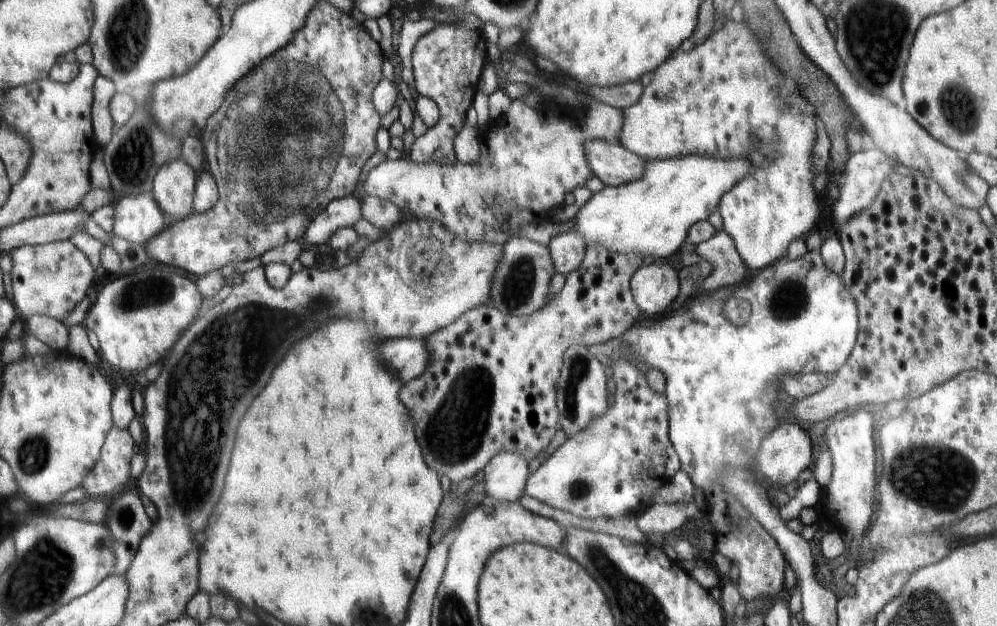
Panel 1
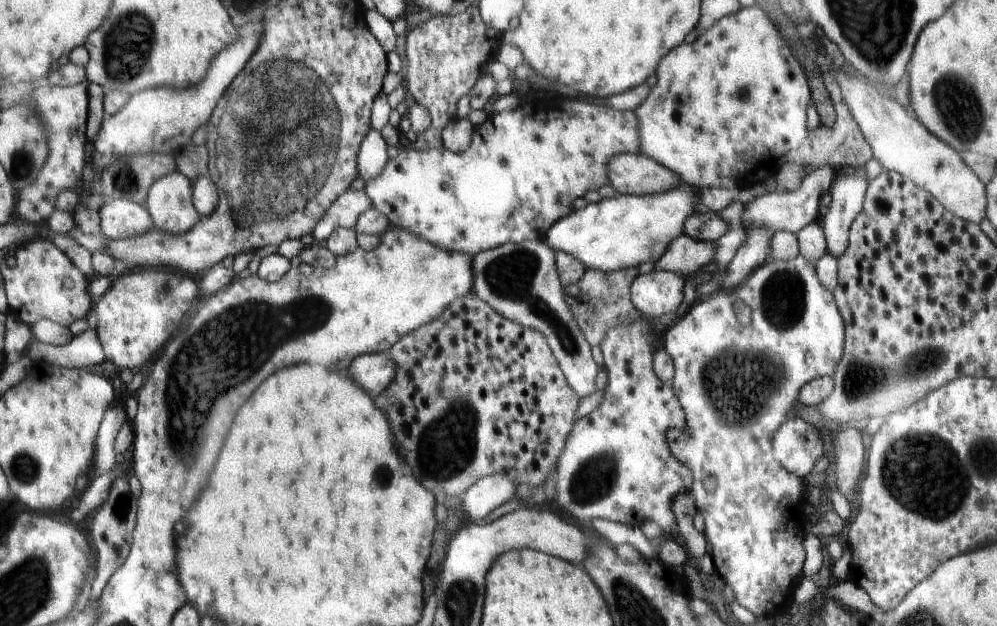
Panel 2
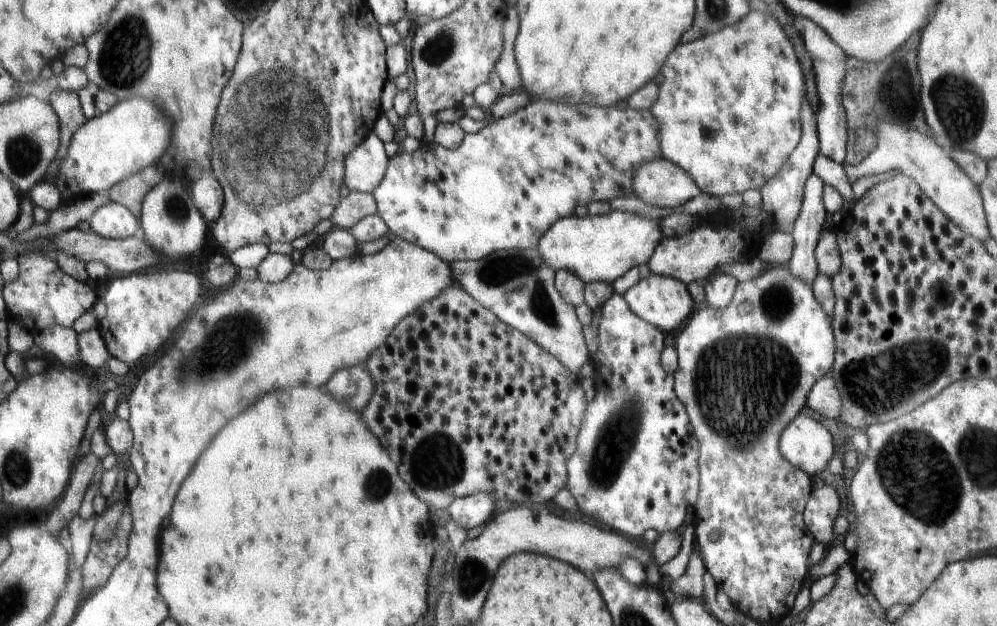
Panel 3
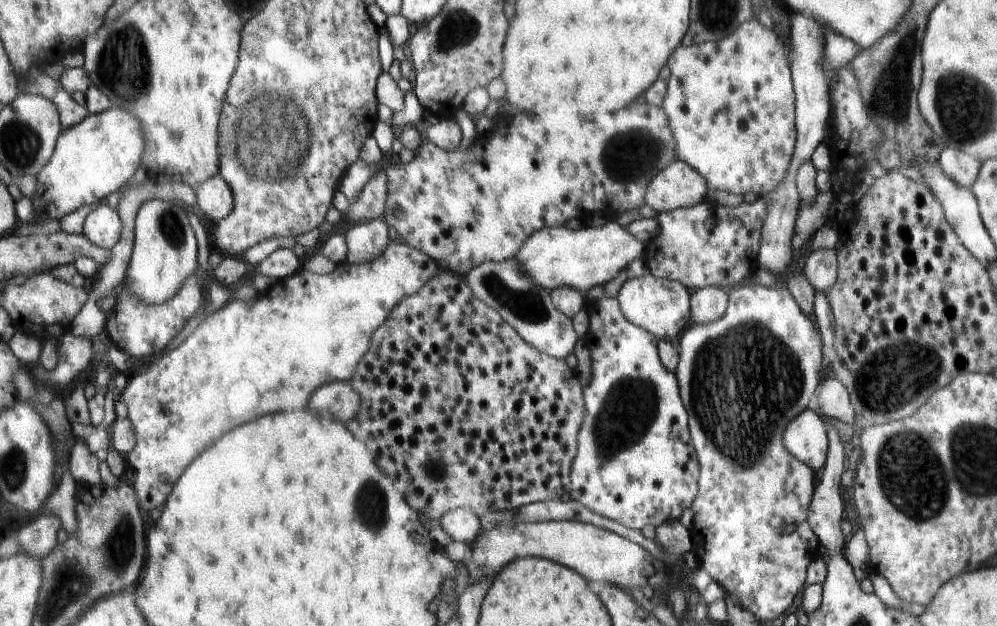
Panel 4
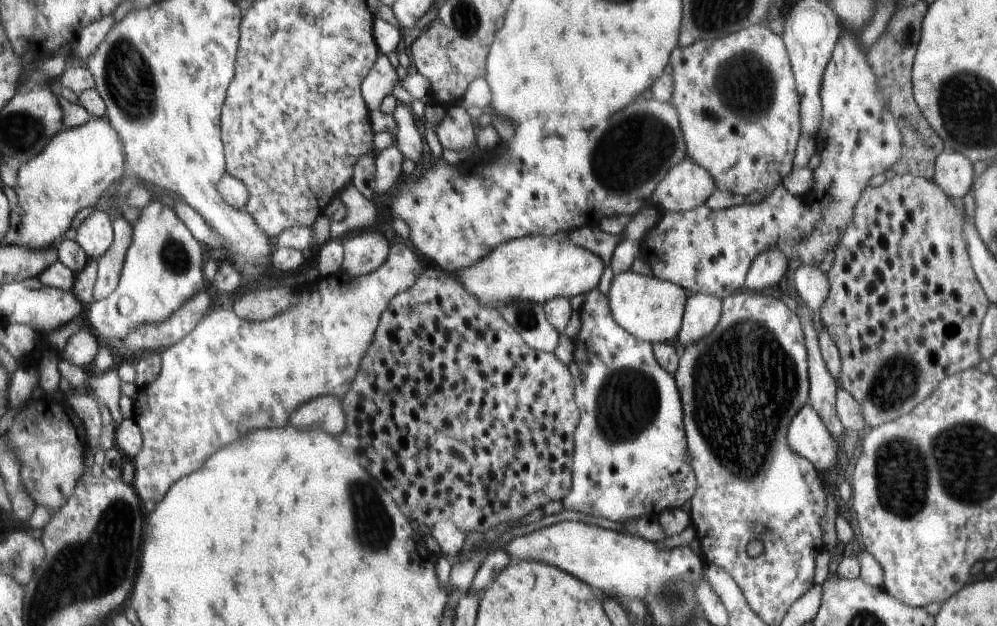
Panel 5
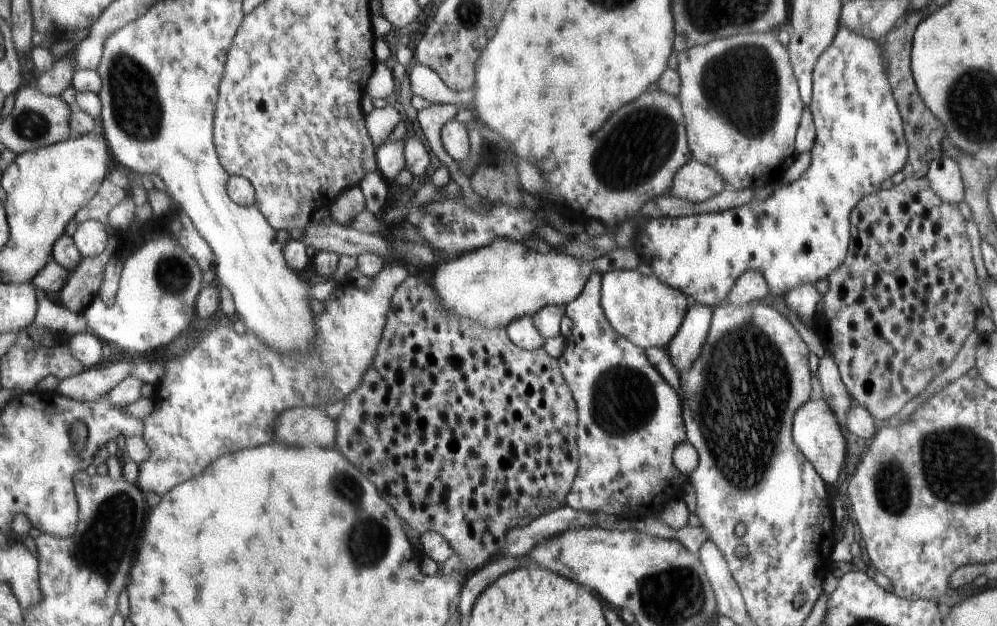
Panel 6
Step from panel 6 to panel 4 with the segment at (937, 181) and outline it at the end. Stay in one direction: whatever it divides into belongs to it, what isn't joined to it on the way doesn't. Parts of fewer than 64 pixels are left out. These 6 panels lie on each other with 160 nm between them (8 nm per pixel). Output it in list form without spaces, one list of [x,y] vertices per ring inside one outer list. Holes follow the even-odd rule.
[[[948,146],[943,148],[937,163],[945,177],[965,189],[971,188],[981,169],[981,162],[969,152]]]

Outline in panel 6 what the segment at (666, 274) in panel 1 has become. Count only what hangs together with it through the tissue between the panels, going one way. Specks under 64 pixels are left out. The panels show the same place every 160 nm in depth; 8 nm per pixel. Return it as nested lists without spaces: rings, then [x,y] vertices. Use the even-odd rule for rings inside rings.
[[[635,267],[614,269],[601,276],[601,304],[608,322],[637,347],[666,349],[682,328],[686,306],[683,291],[660,282],[654,275],[645,276]]]

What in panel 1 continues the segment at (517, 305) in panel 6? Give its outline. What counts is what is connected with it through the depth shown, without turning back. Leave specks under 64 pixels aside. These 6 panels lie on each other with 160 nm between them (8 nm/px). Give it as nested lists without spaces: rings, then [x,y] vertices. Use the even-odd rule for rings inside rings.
[[[678,157],[677,159],[646,160],[644,176],[636,182],[611,187],[605,185],[582,206],[571,219],[572,231],[578,233],[588,245],[598,243],[612,253],[636,253],[642,257],[653,256],[656,261],[668,258],[679,251],[690,236],[690,227],[718,209],[723,194],[730,192],[741,180],[753,174],[754,166],[746,159],[709,159]]]

